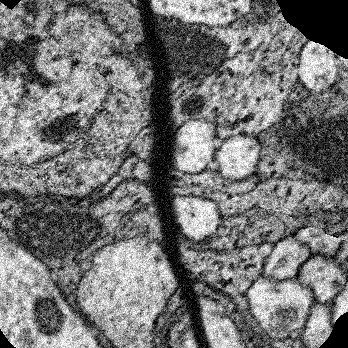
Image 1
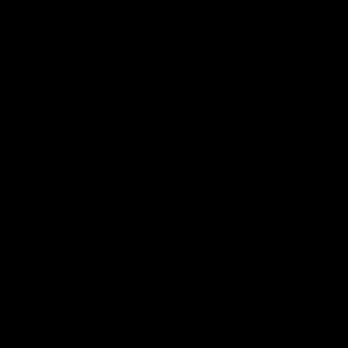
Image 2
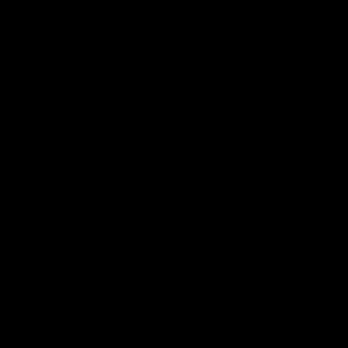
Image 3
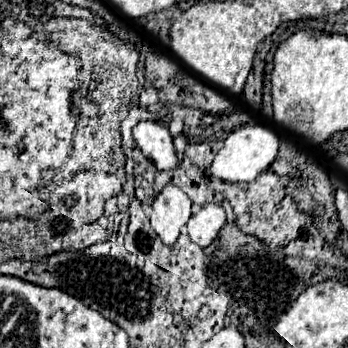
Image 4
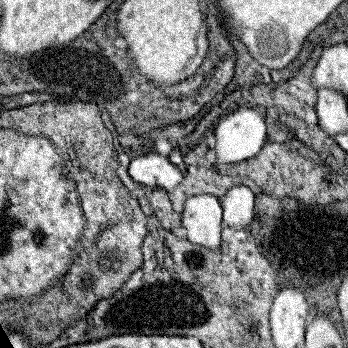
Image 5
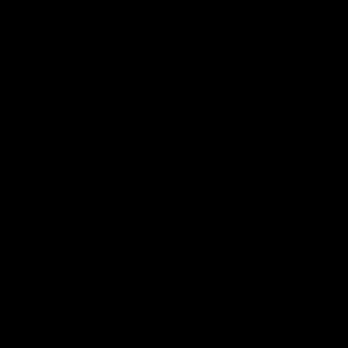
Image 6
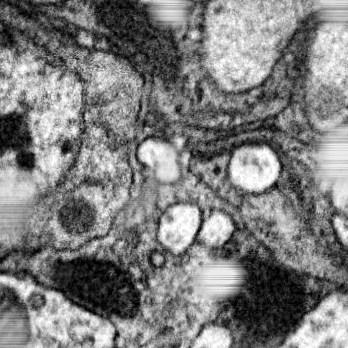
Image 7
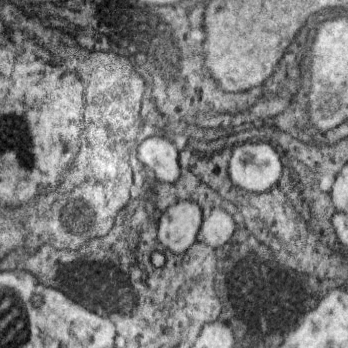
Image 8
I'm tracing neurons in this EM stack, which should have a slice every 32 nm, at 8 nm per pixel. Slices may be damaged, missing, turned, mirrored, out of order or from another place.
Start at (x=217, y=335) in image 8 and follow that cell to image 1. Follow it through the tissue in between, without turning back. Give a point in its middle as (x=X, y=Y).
(x=319, y=70)

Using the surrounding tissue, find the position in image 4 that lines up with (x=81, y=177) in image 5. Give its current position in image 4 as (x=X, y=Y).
(x=88, y=112)

